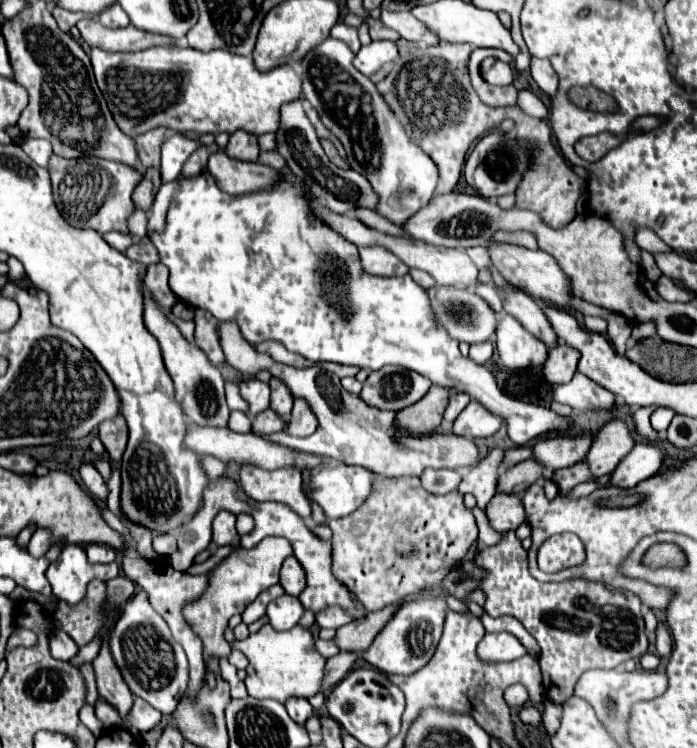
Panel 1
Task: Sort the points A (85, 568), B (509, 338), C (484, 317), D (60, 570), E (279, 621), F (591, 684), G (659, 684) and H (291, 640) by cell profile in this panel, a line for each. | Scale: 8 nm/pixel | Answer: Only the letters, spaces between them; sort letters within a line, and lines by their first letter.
A D
B
C
E
F G
H

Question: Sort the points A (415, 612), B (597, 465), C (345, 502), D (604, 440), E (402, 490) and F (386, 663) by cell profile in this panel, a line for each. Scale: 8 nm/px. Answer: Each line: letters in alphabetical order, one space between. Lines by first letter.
A F
B D
C
E

